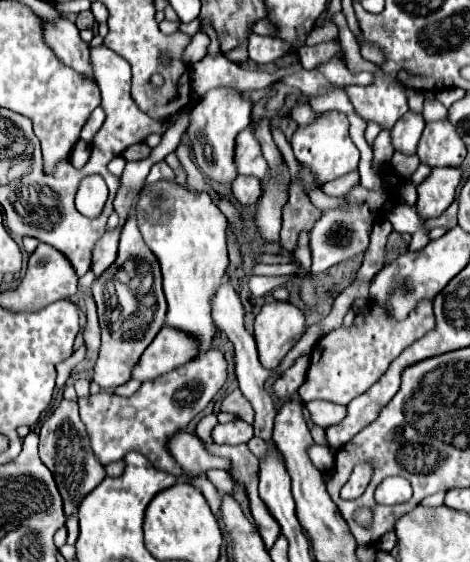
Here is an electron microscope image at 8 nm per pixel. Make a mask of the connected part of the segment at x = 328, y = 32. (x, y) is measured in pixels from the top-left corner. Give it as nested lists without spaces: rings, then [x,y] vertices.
[[[328,21],[322,26],[315,26],[311,30],[305,40],[305,44],[307,43],[308,46],[313,46],[319,43],[327,42],[338,38],[338,33],[339,31],[337,26],[332,21]]]

